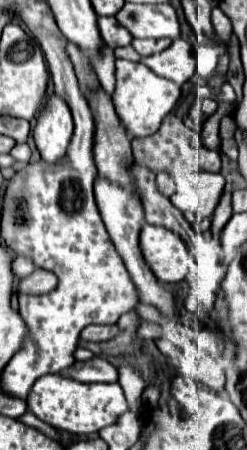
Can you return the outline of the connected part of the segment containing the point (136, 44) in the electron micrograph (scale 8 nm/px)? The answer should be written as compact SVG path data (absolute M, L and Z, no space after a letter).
M159 38L159 40L133 40L131 42L131 46L137 50L137 54L141 54L141 56L147 56L147 54L157 54L157 52L161 52L161 50L165 50L165 48L169 48L169 44L171 44L171 40L169 38Z

